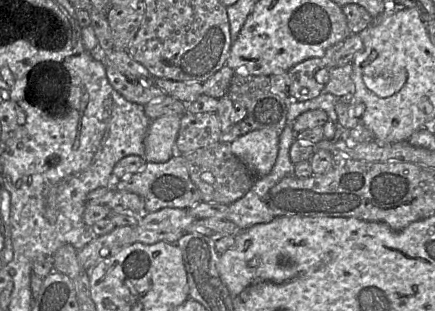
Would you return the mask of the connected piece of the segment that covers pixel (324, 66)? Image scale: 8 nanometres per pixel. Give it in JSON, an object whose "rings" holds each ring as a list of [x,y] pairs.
{"rings":[[[342,42],[337,43],[328,48],[323,56],[304,60],[287,71],[290,78],[288,90],[290,100],[307,101],[324,92],[330,72],[336,67],[341,46]]]}

